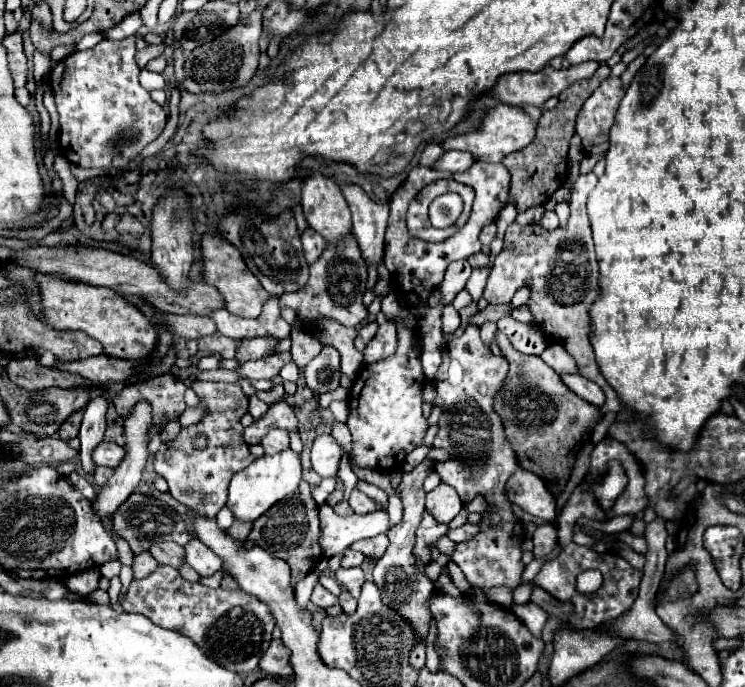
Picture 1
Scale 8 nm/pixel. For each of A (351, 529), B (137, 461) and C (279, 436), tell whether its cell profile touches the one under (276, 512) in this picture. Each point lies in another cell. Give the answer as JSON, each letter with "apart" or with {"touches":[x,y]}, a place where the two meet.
{"A":{"touches":[320,532]},"B":"apart","C":"apart"}

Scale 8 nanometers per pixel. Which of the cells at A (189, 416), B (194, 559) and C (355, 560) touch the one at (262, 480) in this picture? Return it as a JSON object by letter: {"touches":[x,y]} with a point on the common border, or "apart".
{"A":"apart","B":"apart","C":"apart"}

